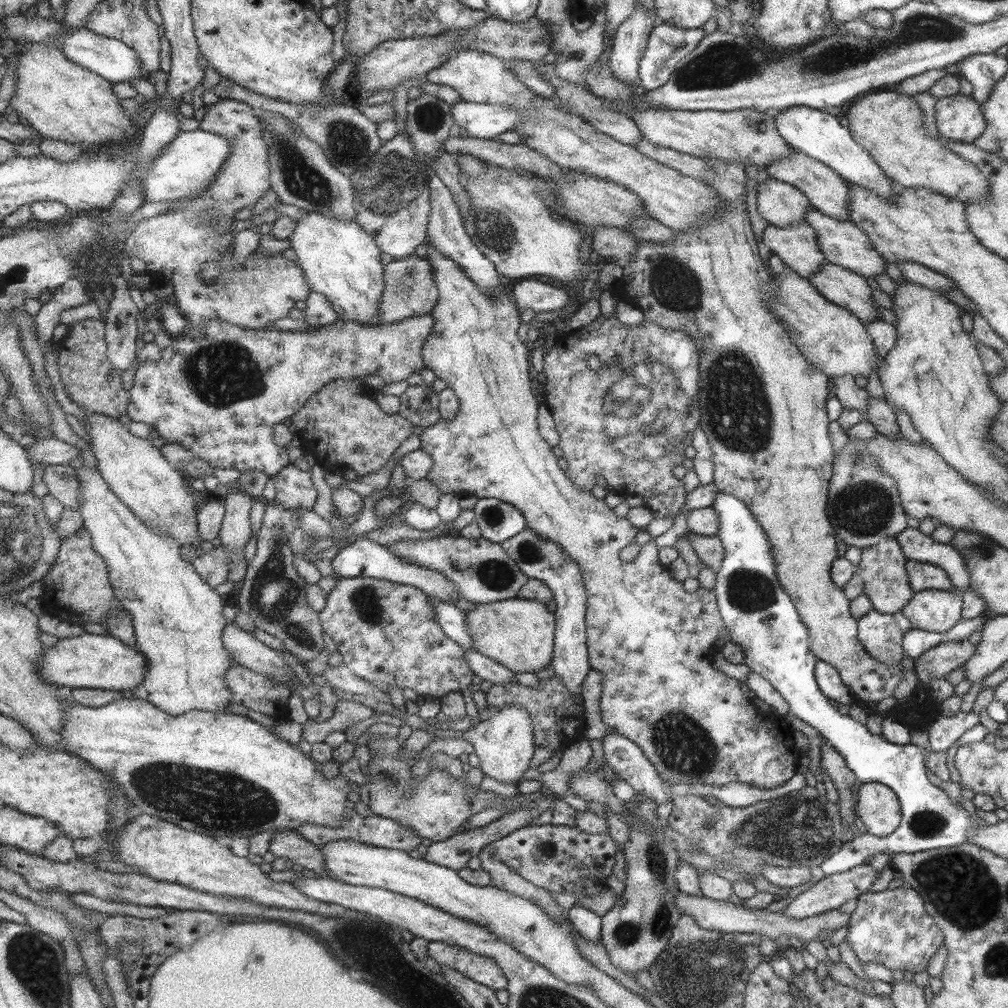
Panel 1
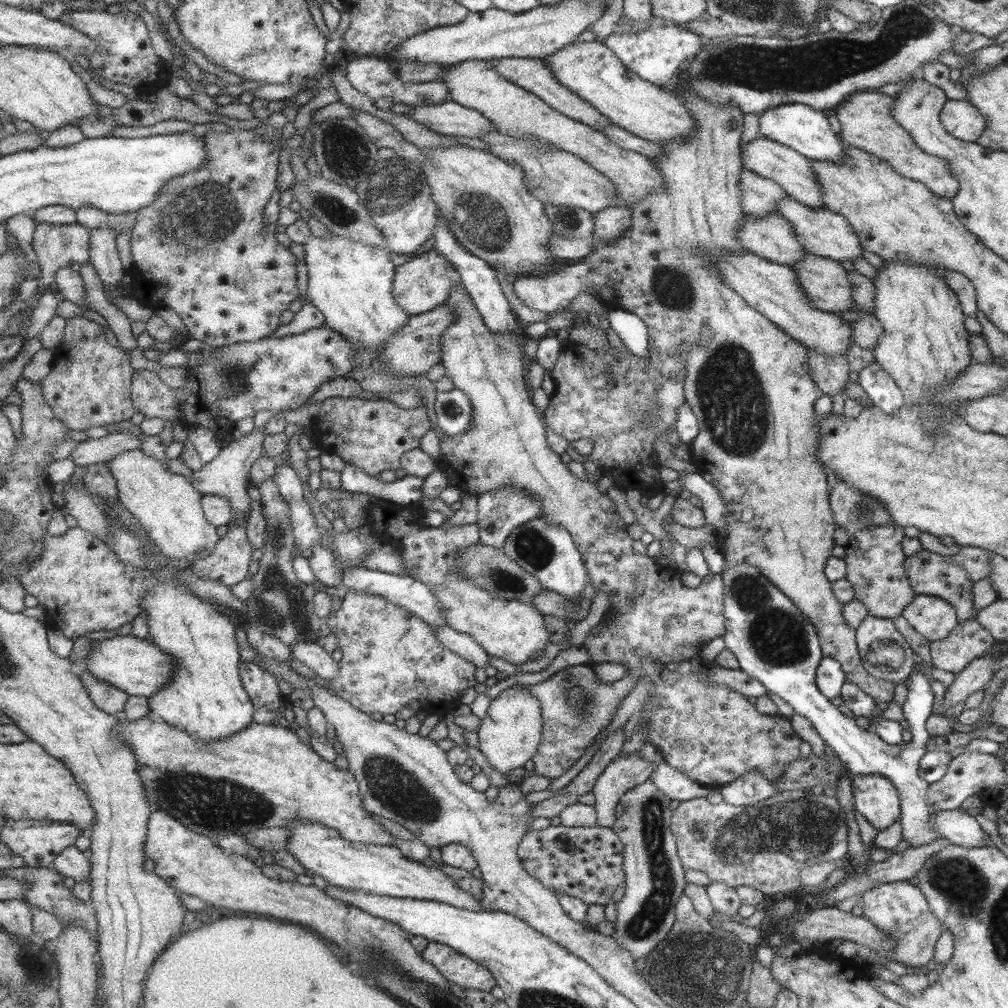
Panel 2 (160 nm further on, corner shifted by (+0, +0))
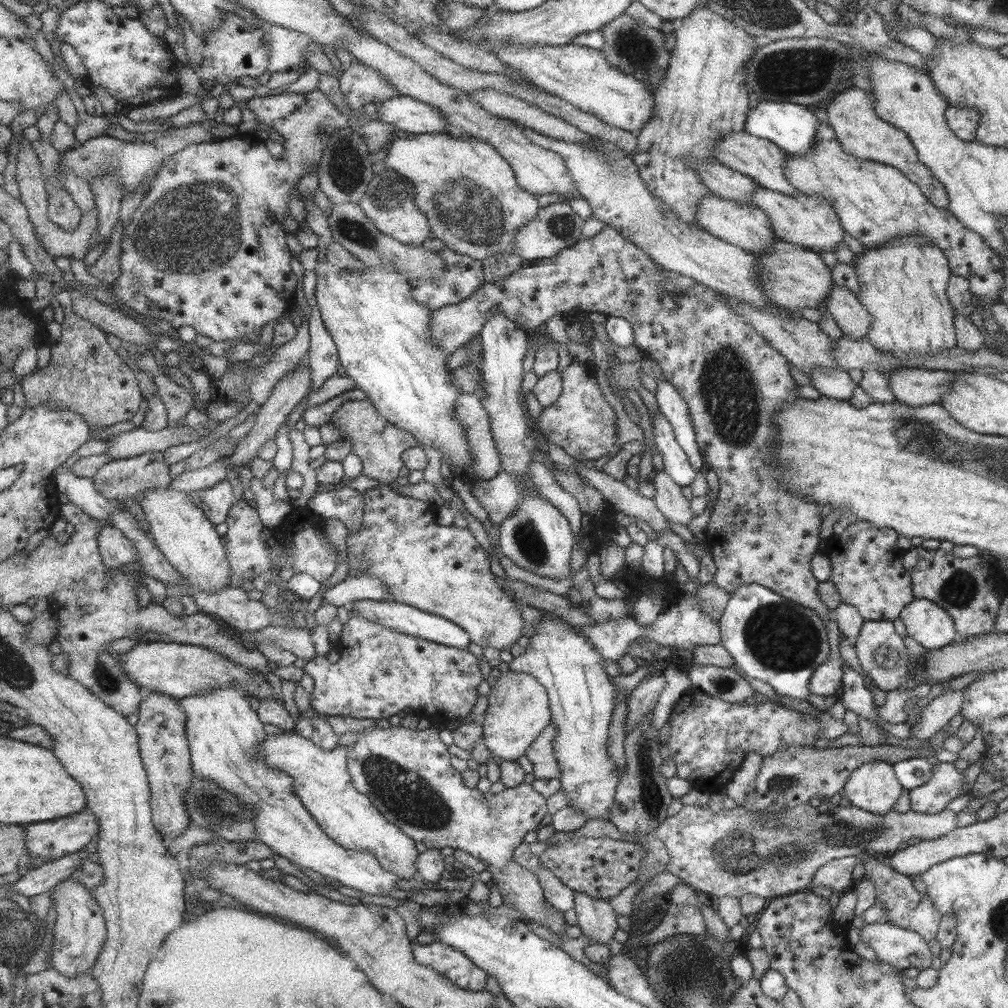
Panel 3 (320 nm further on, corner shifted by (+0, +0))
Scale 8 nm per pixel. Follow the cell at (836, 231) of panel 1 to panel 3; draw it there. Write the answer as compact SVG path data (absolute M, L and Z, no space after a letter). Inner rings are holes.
M755 187L750 192L750 202L767 214L770 229L779 241L803 245L805 249L810 249L815 253L835 252L835 245L842 241L844 232L842 225L839 224L837 214L822 196L805 193L789 196L771 189Z

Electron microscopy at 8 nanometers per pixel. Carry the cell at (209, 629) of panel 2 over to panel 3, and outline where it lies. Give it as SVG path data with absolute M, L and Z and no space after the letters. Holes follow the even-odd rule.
M213 688L209 693L179 702L188 714L187 730L194 772L236 794L252 810L257 840L296 866L337 880L340 885L360 894L387 896L395 891L393 885L401 878L383 868L370 852L353 852L331 840L295 792L295 777L268 765L260 757L260 744L266 742L270 735L258 711L251 708L239 688Z

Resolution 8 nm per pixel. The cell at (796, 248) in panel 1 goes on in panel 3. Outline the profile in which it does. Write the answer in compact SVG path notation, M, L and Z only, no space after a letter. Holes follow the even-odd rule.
M705 195L698 200L695 210L695 222L706 233L726 241L727 244L738 245L755 256L760 255L769 243L777 241L774 232L770 229L770 221L763 210L756 208L752 203L742 203L734 200L723 200L715 195Z

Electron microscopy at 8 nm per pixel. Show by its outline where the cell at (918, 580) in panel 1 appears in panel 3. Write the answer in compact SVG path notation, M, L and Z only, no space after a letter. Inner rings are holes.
M911 547L905 551L902 564L907 564L907 572L911 572L915 598L934 601L945 609L955 623L955 632L961 638L986 635L994 630L997 609L1003 598L993 582L993 578L1000 573L998 568L981 564L978 556L961 559L955 558L953 553L939 549L924 550L921 547Z

